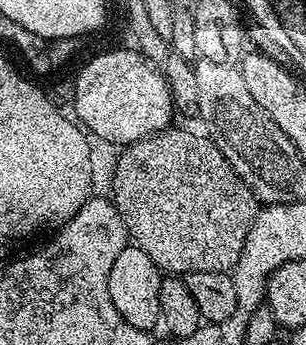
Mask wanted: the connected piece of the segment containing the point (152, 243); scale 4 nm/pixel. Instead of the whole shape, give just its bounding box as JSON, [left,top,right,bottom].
[111,125,259,276]

